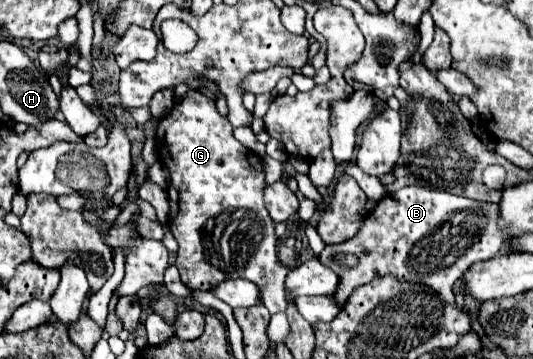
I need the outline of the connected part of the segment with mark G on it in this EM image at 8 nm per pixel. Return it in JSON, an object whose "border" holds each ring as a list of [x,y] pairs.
{"border":[[[190,90],[182,96],[182,100],[166,114],[156,132],[156,144],[160,150],[160,160],[168,166],[170,186],[168,186],[168,226],[178,242],[178,260],[176,268],[180,272],[182,282],[190,290],[212,290],[224,280],[246,278],[260,286],[262,302],[270,310],[270,314],[278,314],[286,310],[284,296],[284,280],[288,270],[278,264],[276,256],[276,236],[274,222],[264,208],[264,166],[262,158],[244,148],[234,136],[228,118],[222,118],[216,110],[214,100],[204,96],[198,90]]]}

